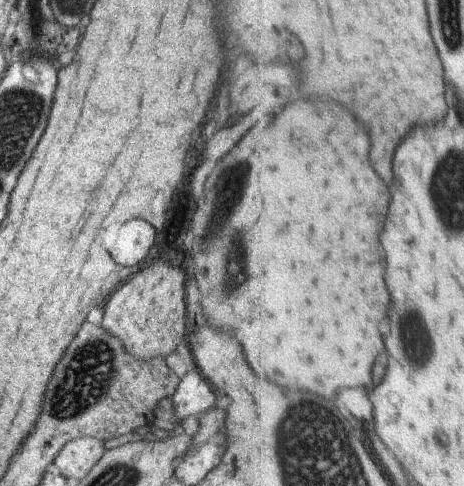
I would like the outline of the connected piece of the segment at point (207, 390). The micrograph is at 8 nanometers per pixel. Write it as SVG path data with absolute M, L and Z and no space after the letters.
M193 369L179 380L171 402L175 420L184 420L186 416L196 417L214 407L214 393L205 379Z

